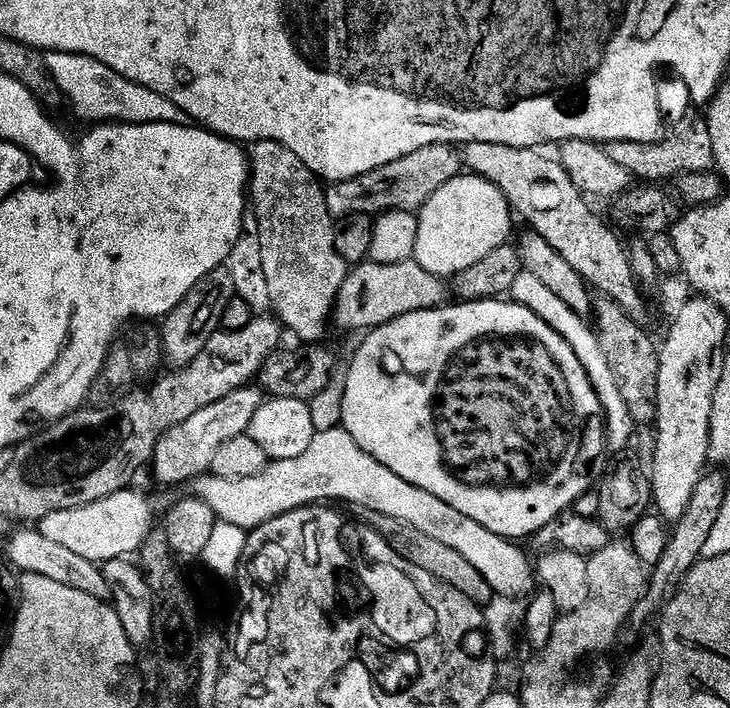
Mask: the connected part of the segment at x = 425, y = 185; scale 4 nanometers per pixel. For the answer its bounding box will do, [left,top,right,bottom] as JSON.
[324,144,465,221]

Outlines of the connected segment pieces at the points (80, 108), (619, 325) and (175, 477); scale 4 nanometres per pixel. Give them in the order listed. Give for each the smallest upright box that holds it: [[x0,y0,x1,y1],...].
[[46,52,188,124],[594,299,660,426],[150,386,261,485]]

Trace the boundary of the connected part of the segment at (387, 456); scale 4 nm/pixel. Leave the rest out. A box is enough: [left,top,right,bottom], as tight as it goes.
[342,298,606,542]

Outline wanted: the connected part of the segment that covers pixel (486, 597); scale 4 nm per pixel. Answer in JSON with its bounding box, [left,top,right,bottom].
[370,513,494,606]

